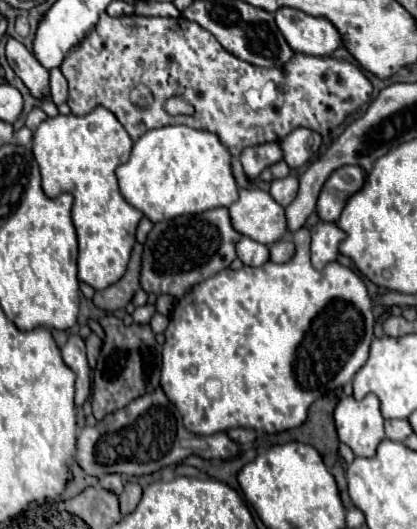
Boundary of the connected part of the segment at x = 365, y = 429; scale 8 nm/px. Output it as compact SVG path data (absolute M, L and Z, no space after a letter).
M366 395L362 401L342 397L334 409L336 433L356 457L372 457L378 443L384 439L384 419L376 395Z

